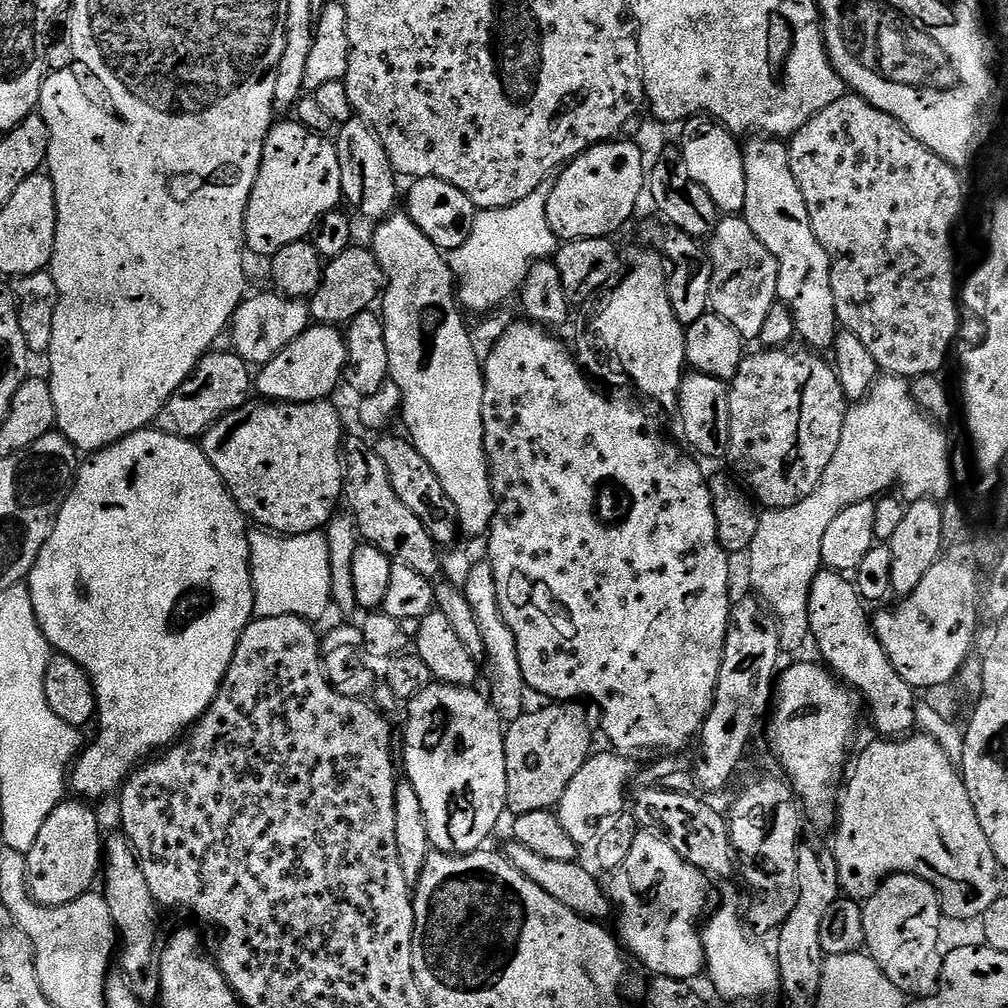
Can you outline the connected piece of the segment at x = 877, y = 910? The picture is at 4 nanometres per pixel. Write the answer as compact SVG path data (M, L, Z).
M899 872L880 881L880 888L863 905L865 945L880 969L894 982L900 992L912 998L931 996L940 987L940 975L944 969L944 956L940 952L940 920L945 919L936 885L922 876L909 872Z

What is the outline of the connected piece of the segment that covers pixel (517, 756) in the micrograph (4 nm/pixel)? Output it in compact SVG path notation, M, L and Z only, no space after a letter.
M544 708L540 713L518 717L512 725L507 725L504 745L508 804L523 814L555 809L590 756L588 736L580 725L579 714L559 712L556 708Z

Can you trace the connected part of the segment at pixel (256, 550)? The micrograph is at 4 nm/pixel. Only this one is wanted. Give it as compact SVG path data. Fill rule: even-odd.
M268 530L251 537L252 587L256 589L258 608L264 616L299 616L313 618L327 610L332 599L332 555L327 535L323 531L307 532L301 536L273 534Z

